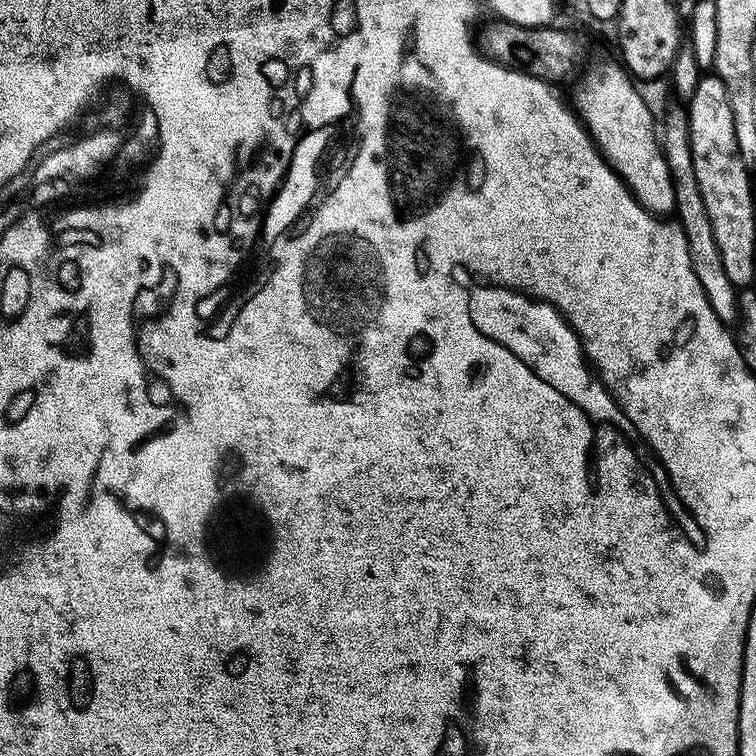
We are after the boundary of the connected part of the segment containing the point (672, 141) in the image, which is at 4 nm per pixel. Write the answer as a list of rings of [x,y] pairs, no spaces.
[[[683,107],[672,108],[665,114],[664,128],[662,124],[662,147],[674,186],[674,202],[676,203],[674,216],[677,216],[675,219],[678,221],[679,231],[684,234],[684,246],[690,250],[692,273],[694,278],[698,278],[714,314],[718,314],[718,318],[725,326],[731,325],[731,320],[733,323],[738,316],[738,288],[737,285],[730,282],[730,278],[726,278],[726,266],[722,266],[722,254],[718,250],[718,242],[714,238],[714,226],[710,226],[710,218],[706,214],[706,202],[702,202],[702,190],[698,190],[698,174],[694,174],[694,154],[690,150],[688,114]]]

